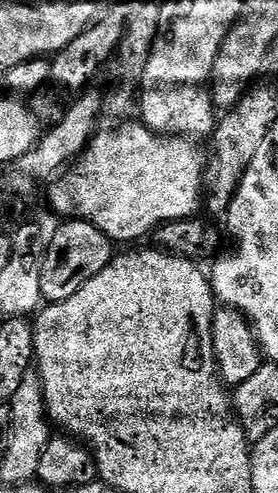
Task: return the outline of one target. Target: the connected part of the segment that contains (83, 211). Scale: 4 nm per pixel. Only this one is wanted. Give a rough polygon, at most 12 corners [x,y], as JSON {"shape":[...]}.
{"shape":[[140,123],[48,190],[114,243],[202,212],[207,157]]}

